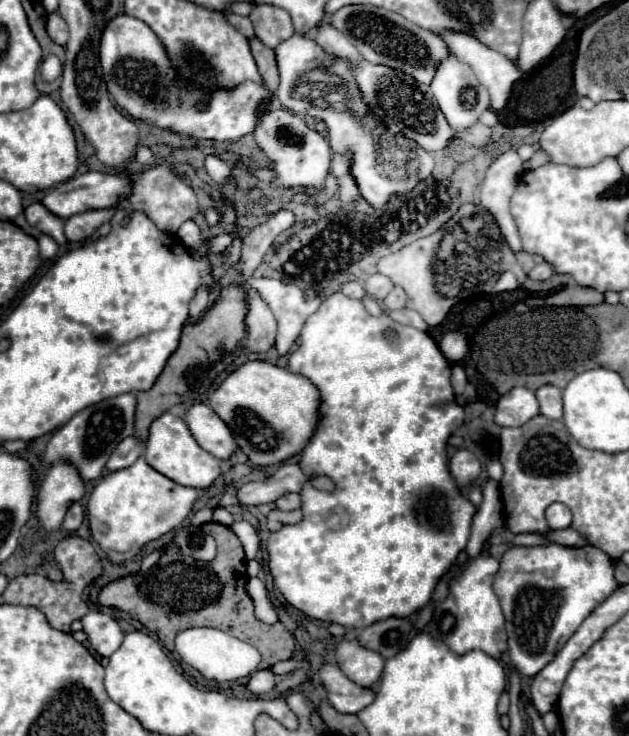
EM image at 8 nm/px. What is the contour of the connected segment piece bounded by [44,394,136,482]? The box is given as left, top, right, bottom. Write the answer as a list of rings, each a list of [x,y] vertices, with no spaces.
[[[122,394],[118,398],[110,398],[96,406],[82,410],[66,426],[62,426],[54,432],[54,436],[50,438],[46,452],[44,452],[44,464],[54,464],[60,460],[60,462],[72,464],[84,482],[100,478],[106,468],[106,462],[108,462],[110,454],[116,450],[116,446],[126,436],[134,434],[134,412],[136,412],[134,394]]]

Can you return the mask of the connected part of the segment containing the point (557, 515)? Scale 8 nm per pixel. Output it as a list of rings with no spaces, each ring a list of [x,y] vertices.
[[[550,504],[546,508],[546,520],[552,530],[564,530],[572,524],[572,512],[564,504]]]

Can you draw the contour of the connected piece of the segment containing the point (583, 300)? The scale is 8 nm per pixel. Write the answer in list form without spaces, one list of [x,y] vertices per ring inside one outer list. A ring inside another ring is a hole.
[[[568,284],[562,290],[548,294],[544,304],[548,306],[598,306],[604,302],[604,294],[578,284]]]

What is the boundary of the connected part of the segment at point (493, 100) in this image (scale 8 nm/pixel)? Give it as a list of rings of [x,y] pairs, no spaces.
[[[444,30],[442,40],[446,42],[446,46],[450,48],[450,52],[464,64],[468,64],[472,68],[472,72],[476,74],[478,82],[488,90],[490,94],[490,106],[492,110],[498,114],[506,108],[510,96],[512,96],[512,88],[514,84],[522,78],[522,72],[516,68],[514,62],[510,62],[506,56],[502,56],[500,52],[488,48],[486,44],[482,44],[478,38],[474,38],[472,34],[464,34],[464,32],[454,32],[454,30]]]

